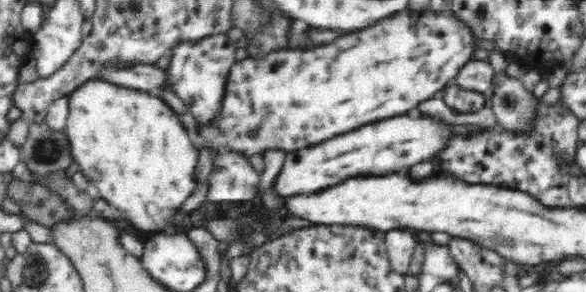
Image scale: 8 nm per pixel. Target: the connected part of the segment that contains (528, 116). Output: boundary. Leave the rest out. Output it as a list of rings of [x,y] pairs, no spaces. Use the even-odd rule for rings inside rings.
[[[504,71],[494,72],[489,92],[491,109],[502,131],[527,138],[536,134],[542,118],[541,102],[533,92],[525,89],[521,79]]]

